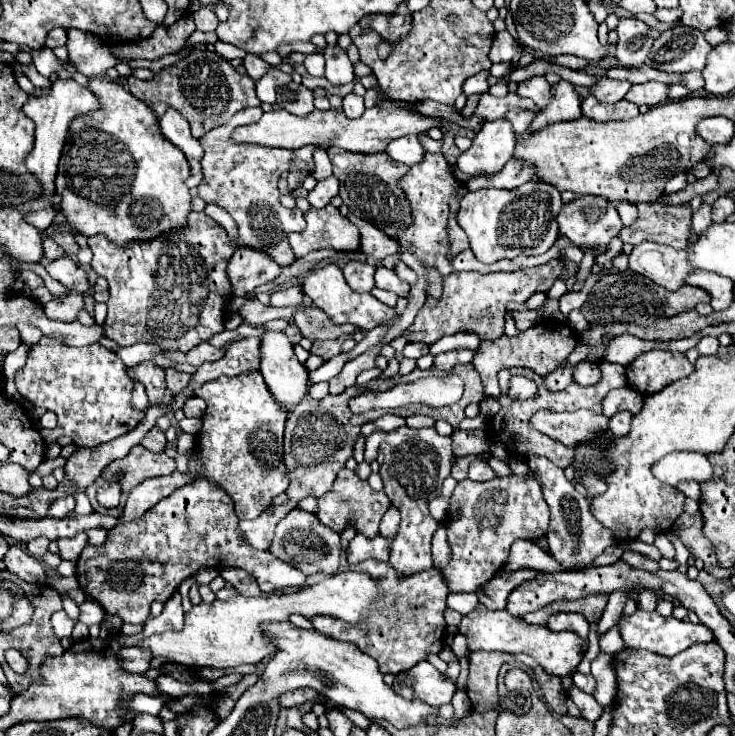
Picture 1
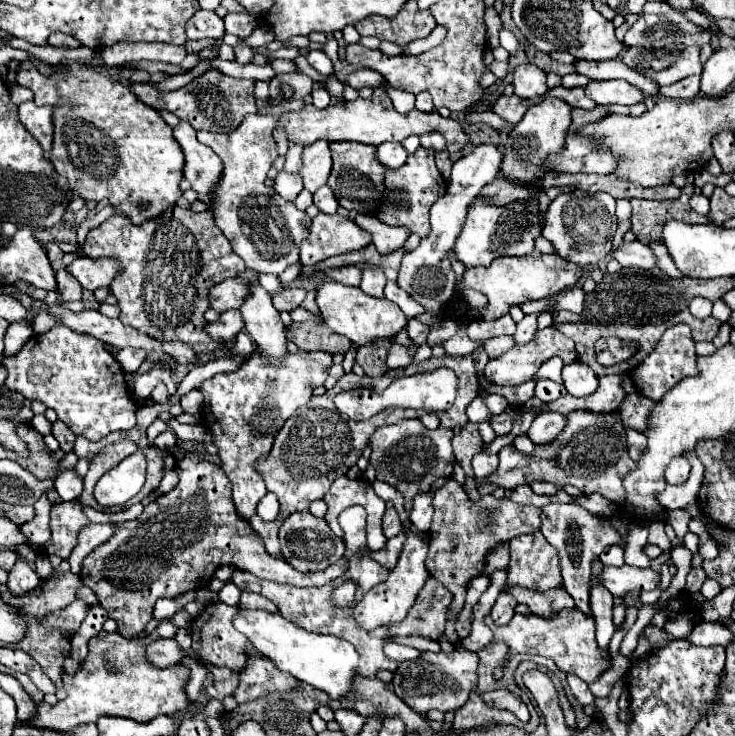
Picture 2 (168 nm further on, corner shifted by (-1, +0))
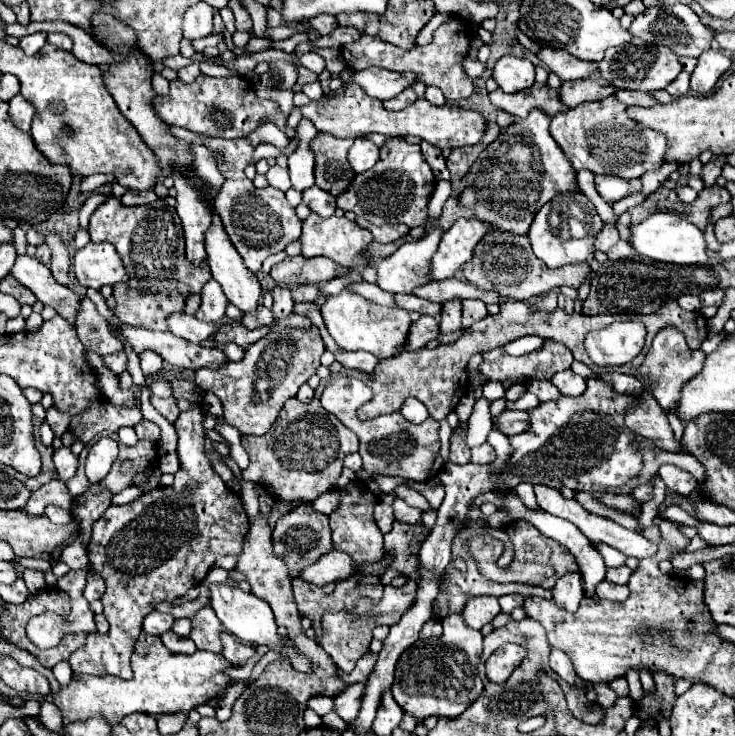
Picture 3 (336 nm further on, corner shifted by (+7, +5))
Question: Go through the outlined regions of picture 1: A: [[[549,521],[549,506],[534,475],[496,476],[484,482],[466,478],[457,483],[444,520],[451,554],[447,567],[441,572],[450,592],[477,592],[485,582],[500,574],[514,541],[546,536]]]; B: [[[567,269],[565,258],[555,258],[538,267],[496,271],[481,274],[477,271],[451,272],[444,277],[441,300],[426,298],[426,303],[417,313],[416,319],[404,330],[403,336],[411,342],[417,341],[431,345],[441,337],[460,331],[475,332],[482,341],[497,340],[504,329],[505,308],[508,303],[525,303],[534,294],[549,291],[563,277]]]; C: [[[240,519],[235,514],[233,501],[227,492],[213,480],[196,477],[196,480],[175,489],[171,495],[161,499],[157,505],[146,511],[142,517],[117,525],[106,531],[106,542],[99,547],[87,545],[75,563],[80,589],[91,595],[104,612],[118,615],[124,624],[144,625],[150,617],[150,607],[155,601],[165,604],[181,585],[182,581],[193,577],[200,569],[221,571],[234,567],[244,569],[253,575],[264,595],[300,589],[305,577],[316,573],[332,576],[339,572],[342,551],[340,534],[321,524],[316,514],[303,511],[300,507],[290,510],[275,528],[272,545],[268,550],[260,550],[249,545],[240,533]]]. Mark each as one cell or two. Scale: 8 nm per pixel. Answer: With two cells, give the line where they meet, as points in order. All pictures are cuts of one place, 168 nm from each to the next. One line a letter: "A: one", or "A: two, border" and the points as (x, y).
A: one
B: one
C: two, border (268, 549), (274, 556), (288, 562), (305, 576)

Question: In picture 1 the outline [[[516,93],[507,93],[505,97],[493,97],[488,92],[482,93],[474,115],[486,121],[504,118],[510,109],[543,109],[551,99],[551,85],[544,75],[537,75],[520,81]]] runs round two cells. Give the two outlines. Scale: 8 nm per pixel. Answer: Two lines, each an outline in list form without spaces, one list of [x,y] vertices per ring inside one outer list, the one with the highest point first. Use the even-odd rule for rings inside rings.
[[[537,75],[520,81],[516,94],[534,101],[535,109],[543,109],[551,99],[551,85],[544,75]]]
[[[488,92],[482,93],[474,115],[486,121],[495,121],[504,118],[510,109],[534,110],[534,101],[520,97],[516,93],[507,93],[505,97],[493,97]]]

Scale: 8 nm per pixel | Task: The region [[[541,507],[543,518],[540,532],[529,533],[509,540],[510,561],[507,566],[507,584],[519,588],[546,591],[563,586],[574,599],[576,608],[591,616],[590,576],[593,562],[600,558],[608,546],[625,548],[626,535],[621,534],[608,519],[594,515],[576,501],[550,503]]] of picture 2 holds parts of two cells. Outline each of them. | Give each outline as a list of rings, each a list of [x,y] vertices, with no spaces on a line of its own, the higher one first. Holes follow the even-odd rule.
[[[576,501],[571,503],[550,503],[541,507],[543,518],[540,532],[546,541],[556,548],[563,580],[563,588],[574,599],[576,608],[586,616],[591,616],[590,576],[593,576],[593,562],[600,558],[608,546],[616,545],[625,548],[626,535],[621,534],[608,519],[594,515]]]
[[[541,532],[514,537],[509,545],[507,584],[534,591],[563,586],[557,550]]]

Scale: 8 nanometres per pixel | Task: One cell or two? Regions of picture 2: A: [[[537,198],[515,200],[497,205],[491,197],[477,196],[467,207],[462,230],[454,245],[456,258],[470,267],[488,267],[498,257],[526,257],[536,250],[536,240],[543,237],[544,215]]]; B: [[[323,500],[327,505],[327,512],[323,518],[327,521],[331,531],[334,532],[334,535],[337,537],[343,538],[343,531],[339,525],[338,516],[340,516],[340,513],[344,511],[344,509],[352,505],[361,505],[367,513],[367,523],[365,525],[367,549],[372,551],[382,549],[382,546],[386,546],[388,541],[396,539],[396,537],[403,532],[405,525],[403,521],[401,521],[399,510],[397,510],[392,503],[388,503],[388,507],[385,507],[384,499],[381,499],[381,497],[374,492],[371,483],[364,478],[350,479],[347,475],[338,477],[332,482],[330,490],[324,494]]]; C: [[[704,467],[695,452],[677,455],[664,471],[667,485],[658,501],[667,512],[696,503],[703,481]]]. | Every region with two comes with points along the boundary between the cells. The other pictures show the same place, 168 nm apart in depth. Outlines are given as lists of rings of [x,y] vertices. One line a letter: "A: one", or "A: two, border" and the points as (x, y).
A: one
B: two, border (385, 507), (382, 515), (382, 532), (388, 540)
C: two, border (682, 454), (689, 461), (690, 470), (687, 478), (679, 483), (667, 484)

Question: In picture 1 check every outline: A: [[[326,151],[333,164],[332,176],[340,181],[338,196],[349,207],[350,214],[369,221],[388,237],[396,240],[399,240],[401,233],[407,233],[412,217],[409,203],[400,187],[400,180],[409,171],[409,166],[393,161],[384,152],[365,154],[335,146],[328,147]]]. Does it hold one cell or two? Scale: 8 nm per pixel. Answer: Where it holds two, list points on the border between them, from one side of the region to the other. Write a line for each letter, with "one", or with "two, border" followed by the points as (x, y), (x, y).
A: one

